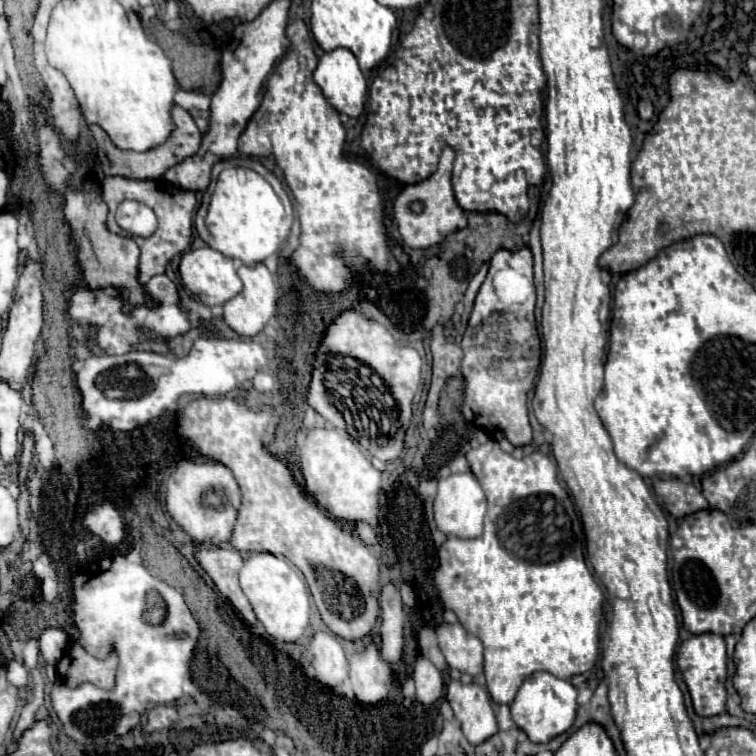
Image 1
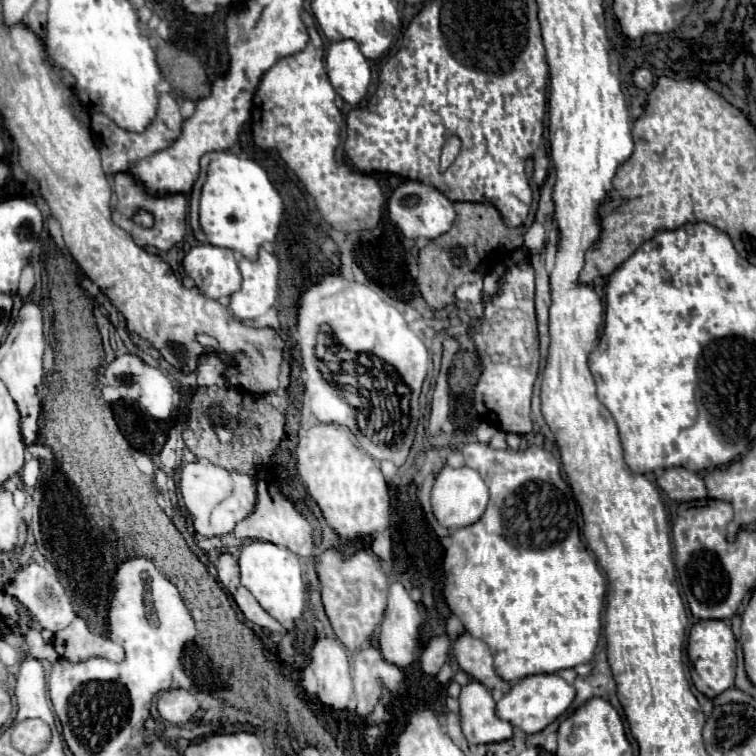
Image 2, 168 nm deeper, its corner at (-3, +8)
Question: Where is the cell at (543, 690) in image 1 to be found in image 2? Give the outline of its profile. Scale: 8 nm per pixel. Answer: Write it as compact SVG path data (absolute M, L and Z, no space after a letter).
M529 675L525 679L519 679L509 693L505 693L501 697L501 701L497 701L495 713L499 719L509 721L511 725L523 729L525 733L537 733L543 727L547 727L551 721L555 721L573 701L575 697L575 689L561 679L559 675Z

